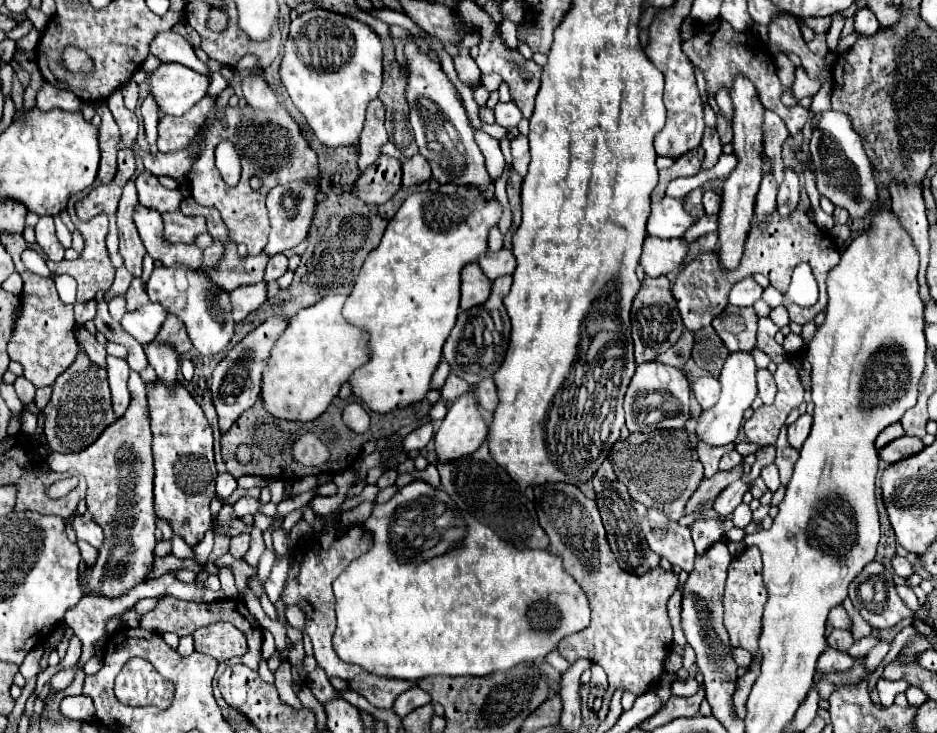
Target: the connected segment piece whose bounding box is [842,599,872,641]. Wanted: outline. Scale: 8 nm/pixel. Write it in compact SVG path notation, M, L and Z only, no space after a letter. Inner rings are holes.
M846 599L844 603L844 609L846 609L846 613L848 613L848 617L852 619L852 629L850 629L850 633L852 633L852 637L858 641L858 639L862 639L862 637L866 637L866 635L870 635L872 633L872 627L860 617L860 613L852 607L852 603Z

